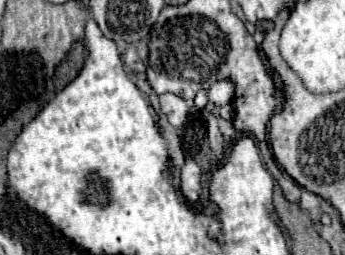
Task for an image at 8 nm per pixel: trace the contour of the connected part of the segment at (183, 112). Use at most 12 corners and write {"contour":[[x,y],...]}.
{"contour":[[164,93],[160,109],[170,125],[182,127],[188,103],[174,93]]}

